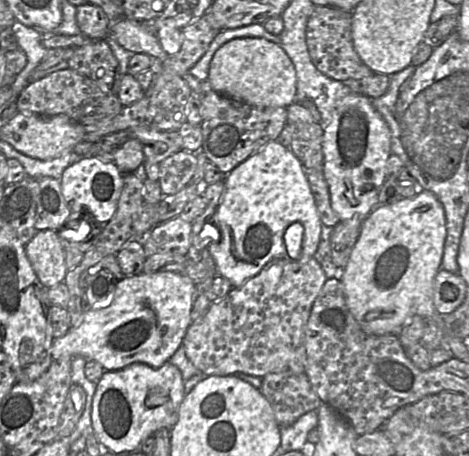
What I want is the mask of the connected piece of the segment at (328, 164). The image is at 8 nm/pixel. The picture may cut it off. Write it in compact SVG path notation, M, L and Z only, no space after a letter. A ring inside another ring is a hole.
M350 93L341 99L334 109L332 120L323 134L323 174L327 182L331 207L340 220L366 218L378 202L380 189L386 180L387 160L391 152L390 130L371 102L365 95Z

